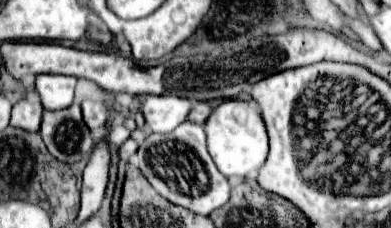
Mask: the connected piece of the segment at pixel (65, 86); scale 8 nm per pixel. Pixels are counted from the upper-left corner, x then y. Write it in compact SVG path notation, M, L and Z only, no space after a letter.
M37 75L35 89L41 95L41 103L47 111L65 109L73 103L73 91L75 91L75 77L67 75Z

